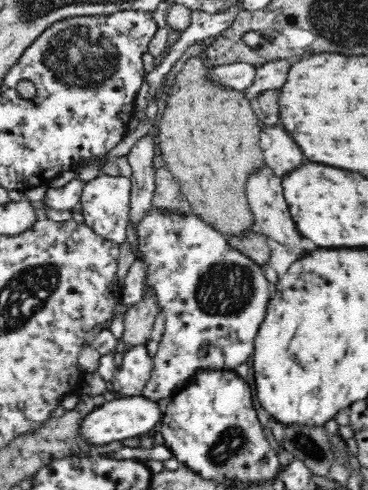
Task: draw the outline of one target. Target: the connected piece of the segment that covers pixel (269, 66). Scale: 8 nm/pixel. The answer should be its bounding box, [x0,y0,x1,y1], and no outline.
[241,57,298,102]

